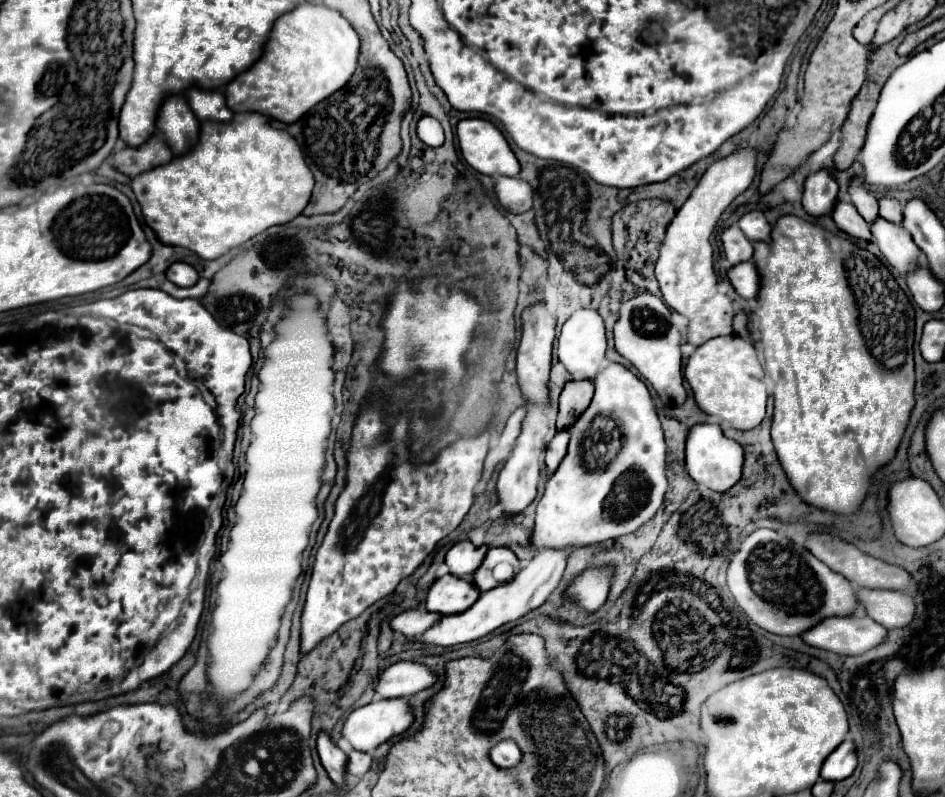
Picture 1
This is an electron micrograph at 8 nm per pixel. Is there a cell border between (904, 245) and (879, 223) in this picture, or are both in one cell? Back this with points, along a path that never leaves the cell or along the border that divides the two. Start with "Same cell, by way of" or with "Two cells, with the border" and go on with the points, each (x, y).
Same cell, by way of (892, 237)

